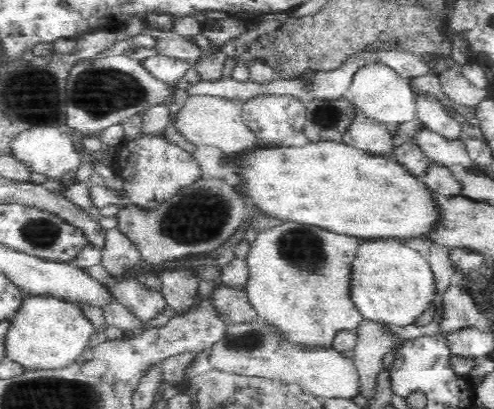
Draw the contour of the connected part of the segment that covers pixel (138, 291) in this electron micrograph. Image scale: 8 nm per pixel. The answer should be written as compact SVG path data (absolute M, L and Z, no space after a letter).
M136 278L110 282L107 291L112 300L123 305L141 322L147 323L166 306L165 297L161 292L154 291L141 284Z

